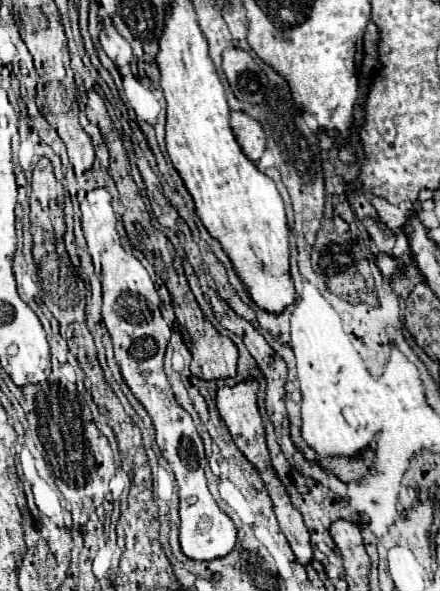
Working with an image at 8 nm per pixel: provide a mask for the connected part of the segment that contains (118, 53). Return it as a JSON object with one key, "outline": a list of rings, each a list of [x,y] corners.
{"outline":[[[103,25],[101,27],[101,35],[99,35],[99,43],[103,47],[103,51],[109,55],[109,59],[115,65],[127,65],[131,61],[131,47],[129,43],[117,33],[117,29],[113,25]]]}

